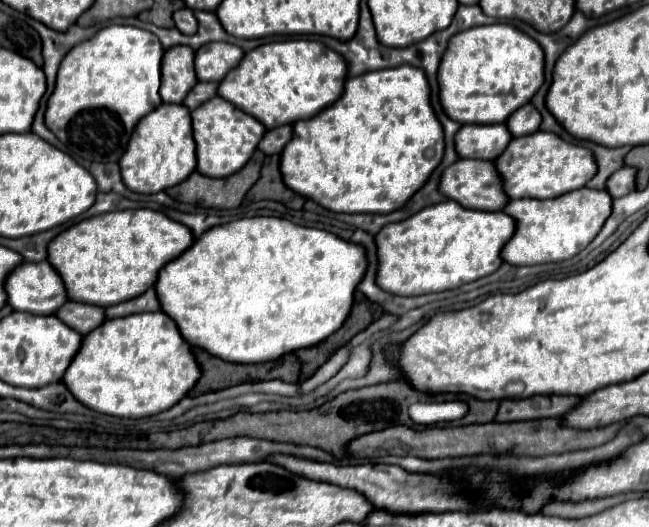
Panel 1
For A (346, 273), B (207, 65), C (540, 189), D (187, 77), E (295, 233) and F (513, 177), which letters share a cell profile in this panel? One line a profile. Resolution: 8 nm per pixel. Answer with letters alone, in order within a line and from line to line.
A E
B
C F
D

